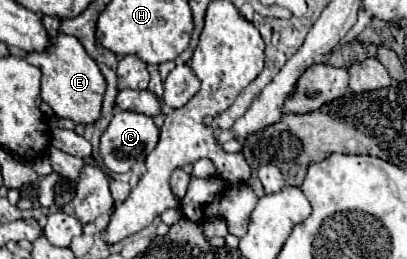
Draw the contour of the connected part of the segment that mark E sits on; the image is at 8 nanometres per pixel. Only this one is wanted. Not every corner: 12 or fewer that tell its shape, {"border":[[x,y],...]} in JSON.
{"border":[[71,35],[25,53],[41,97],[79,125],[101,117],[105,77]]}

